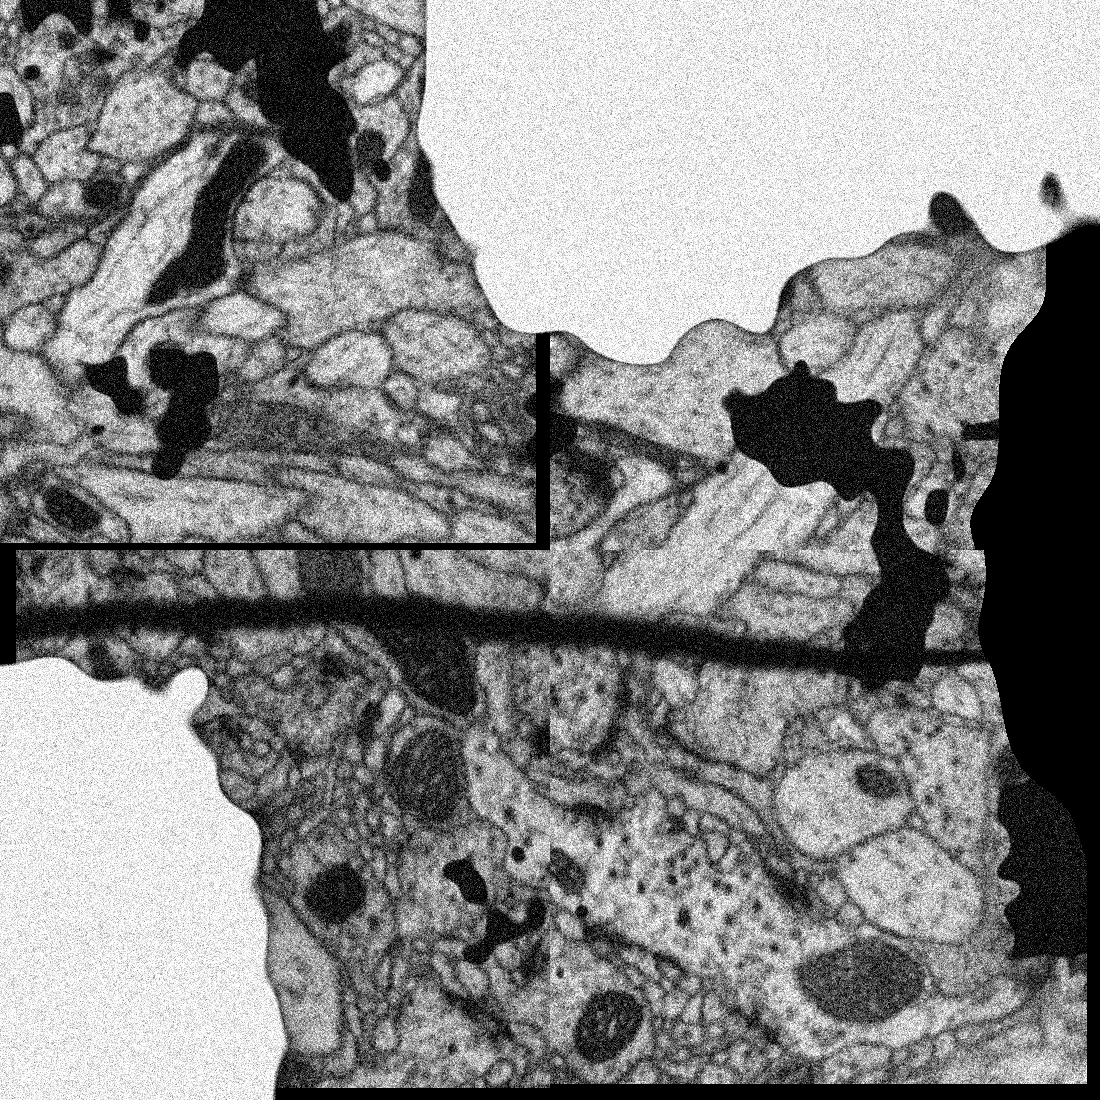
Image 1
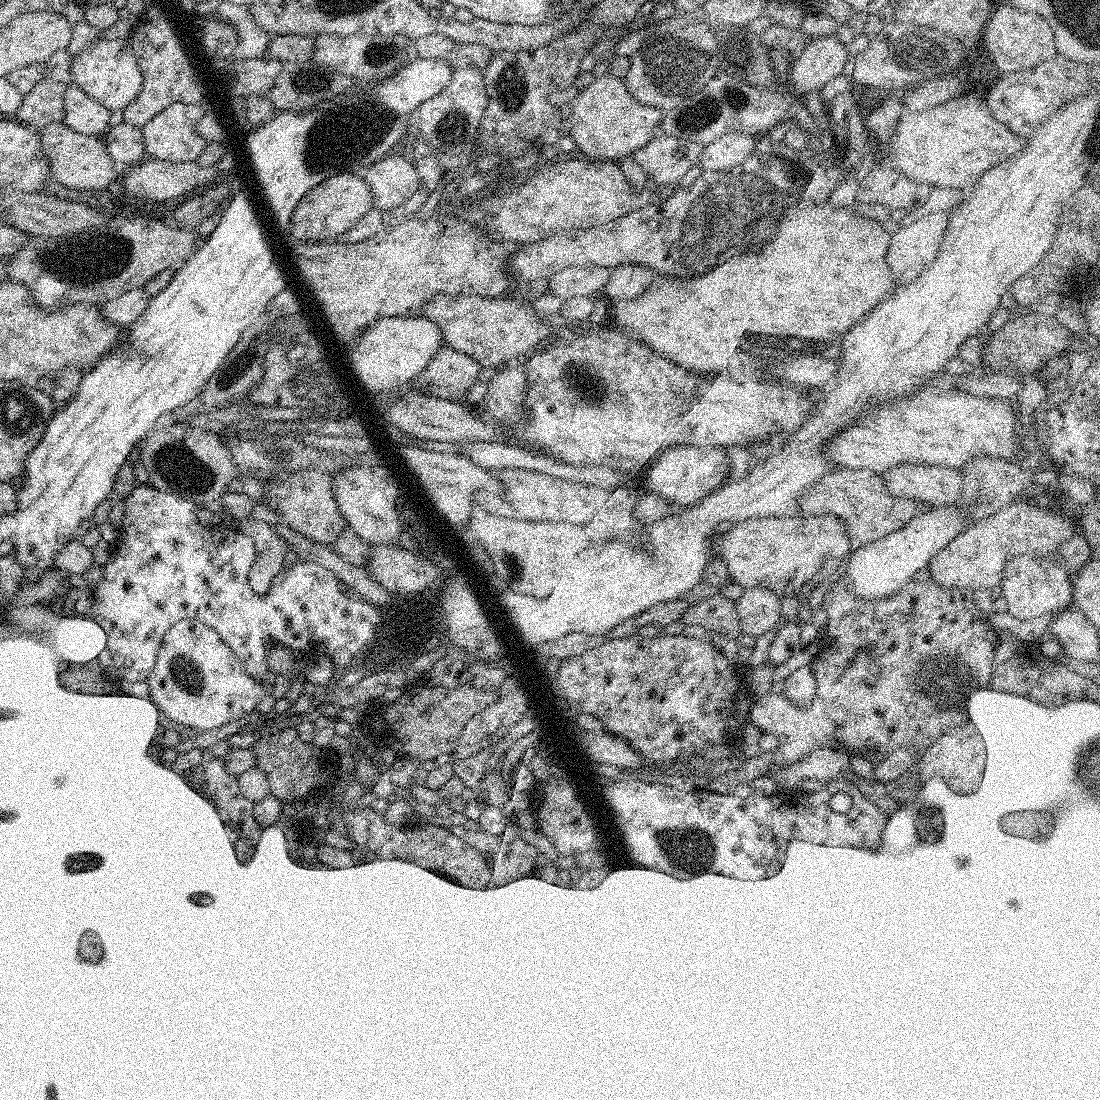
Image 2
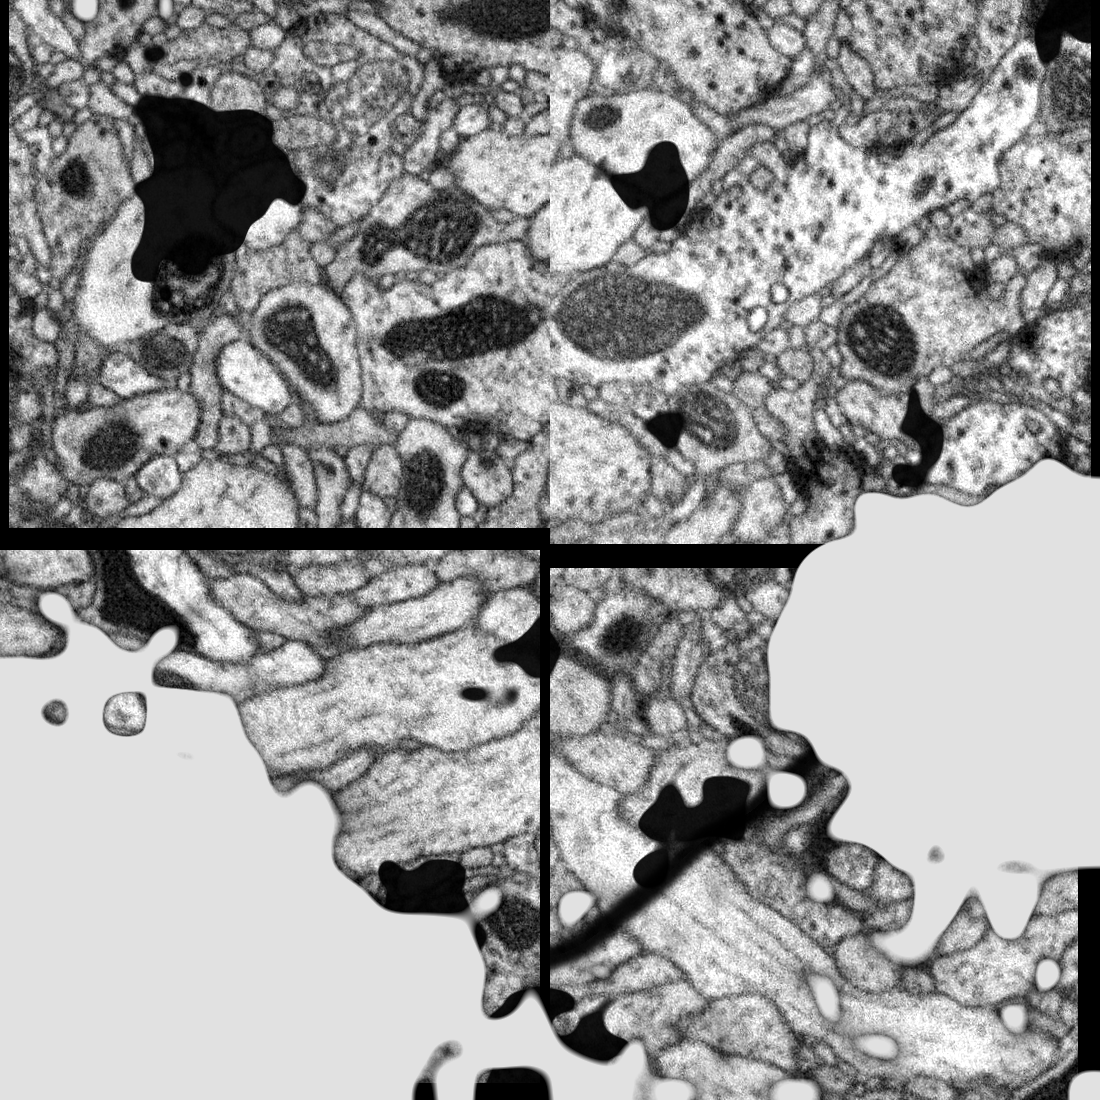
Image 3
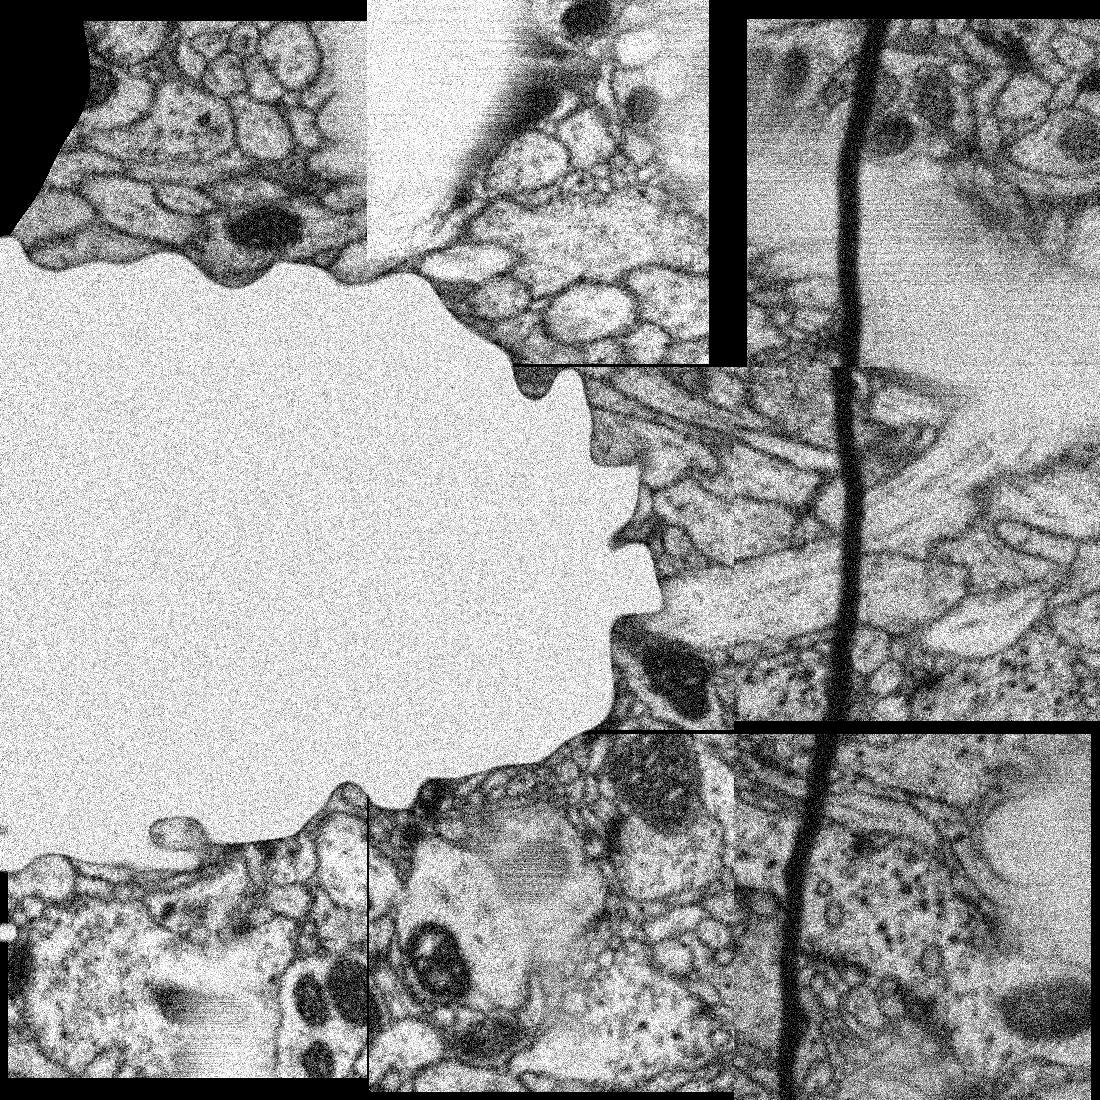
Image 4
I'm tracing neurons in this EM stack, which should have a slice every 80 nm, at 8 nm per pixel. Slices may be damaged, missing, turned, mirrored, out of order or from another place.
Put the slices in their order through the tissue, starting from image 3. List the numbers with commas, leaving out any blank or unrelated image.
3, 1, 4, 2

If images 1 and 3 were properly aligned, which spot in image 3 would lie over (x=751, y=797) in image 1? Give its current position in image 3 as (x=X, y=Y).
(x=721, y=135)

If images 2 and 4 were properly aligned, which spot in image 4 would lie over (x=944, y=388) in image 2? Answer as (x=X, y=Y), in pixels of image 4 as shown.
(x=1071, y=448)

